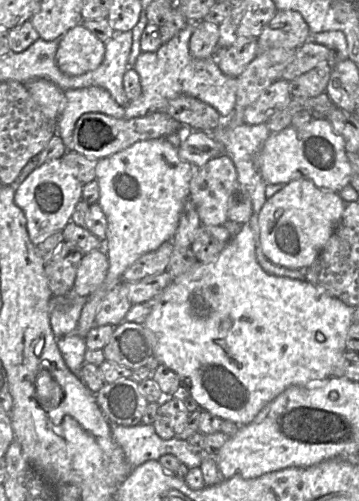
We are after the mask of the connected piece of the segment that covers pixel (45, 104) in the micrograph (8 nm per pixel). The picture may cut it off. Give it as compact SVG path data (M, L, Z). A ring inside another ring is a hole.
M34 79L24 84L41 111L50 119L57 120L66 106L65 92L51 81Z

